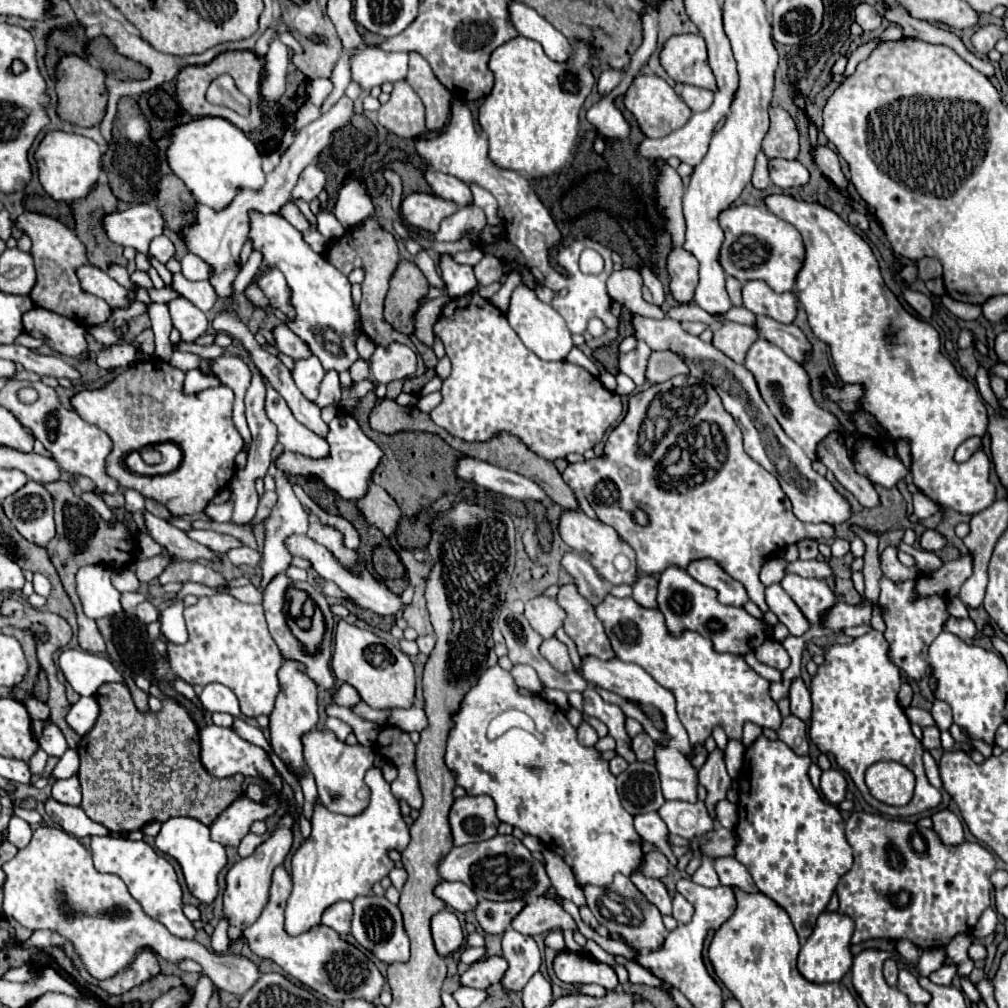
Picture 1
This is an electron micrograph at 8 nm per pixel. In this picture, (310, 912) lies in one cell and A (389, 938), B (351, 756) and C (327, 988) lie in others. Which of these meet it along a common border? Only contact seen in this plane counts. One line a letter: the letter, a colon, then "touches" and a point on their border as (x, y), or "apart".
A: touches (361, 895)
B: touches (358, 812)
C: touches (284, 920)

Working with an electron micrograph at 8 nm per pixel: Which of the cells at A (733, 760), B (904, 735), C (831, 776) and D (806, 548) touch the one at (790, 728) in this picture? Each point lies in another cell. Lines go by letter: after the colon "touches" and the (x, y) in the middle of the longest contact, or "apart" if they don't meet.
A: apart
B: touches (807, 732)
C: apart
D: apart

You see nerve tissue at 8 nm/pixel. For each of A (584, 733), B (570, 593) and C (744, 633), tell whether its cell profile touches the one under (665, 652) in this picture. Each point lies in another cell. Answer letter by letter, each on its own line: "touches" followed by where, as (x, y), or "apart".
A: apart
B: touches (604, 631)
C: touches (695, 632)

